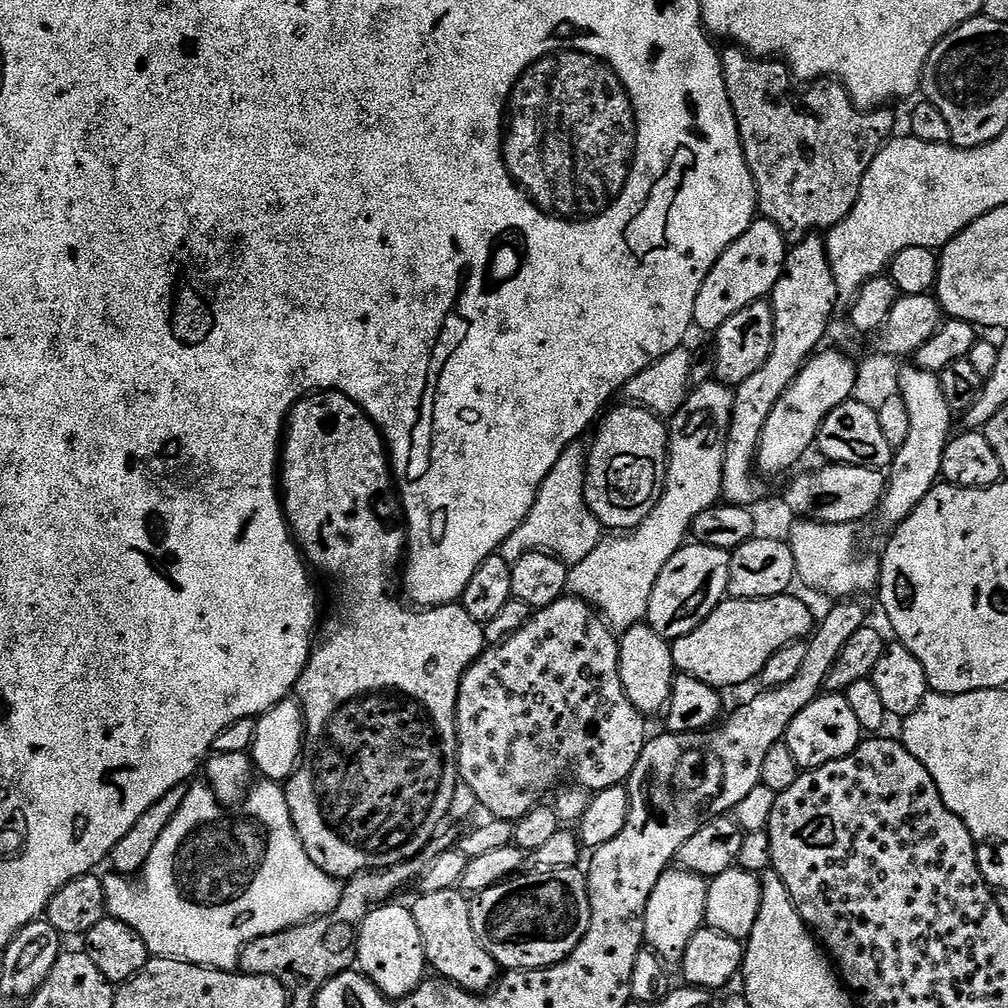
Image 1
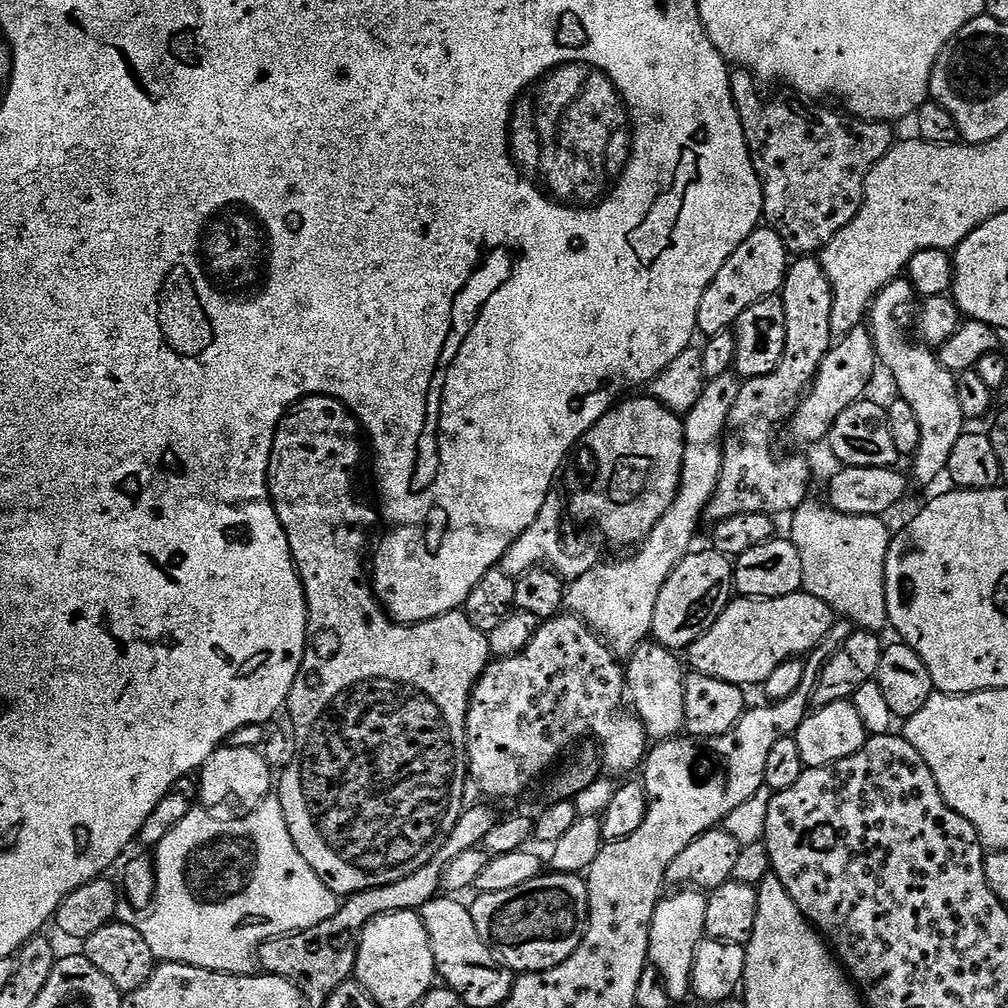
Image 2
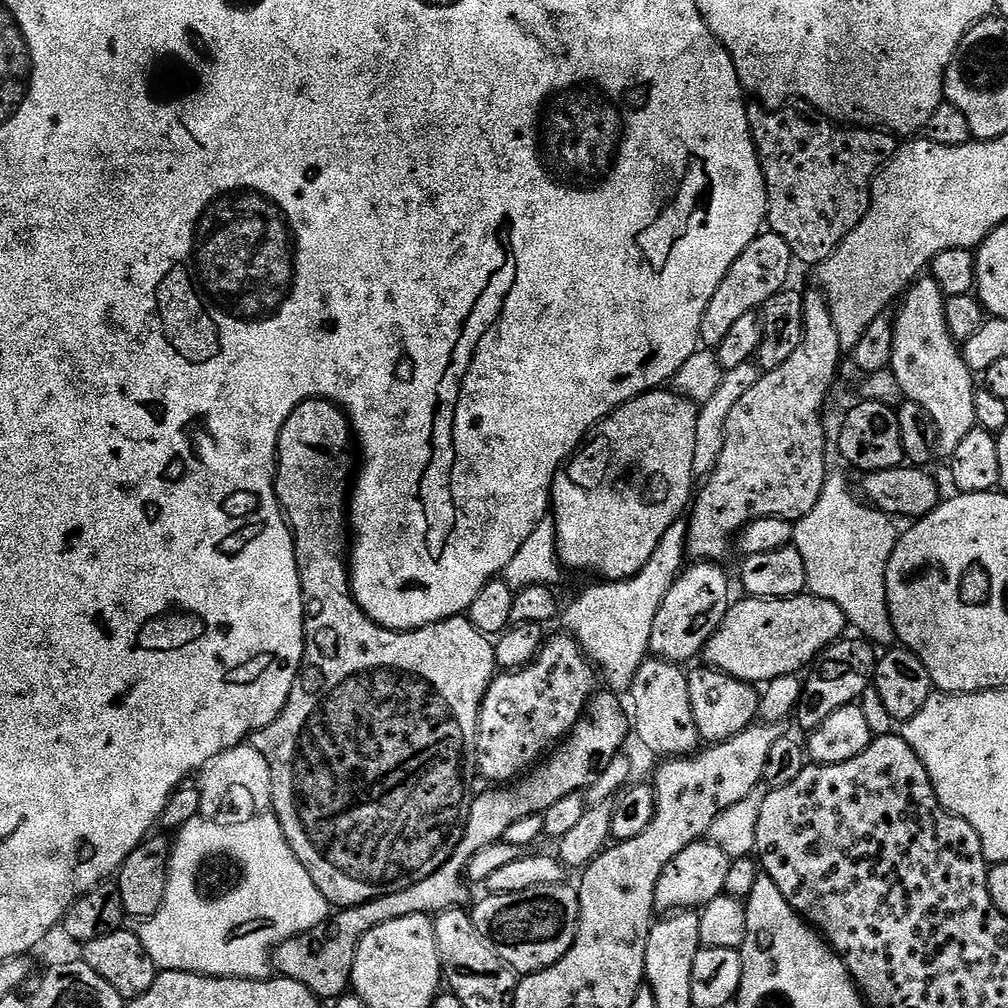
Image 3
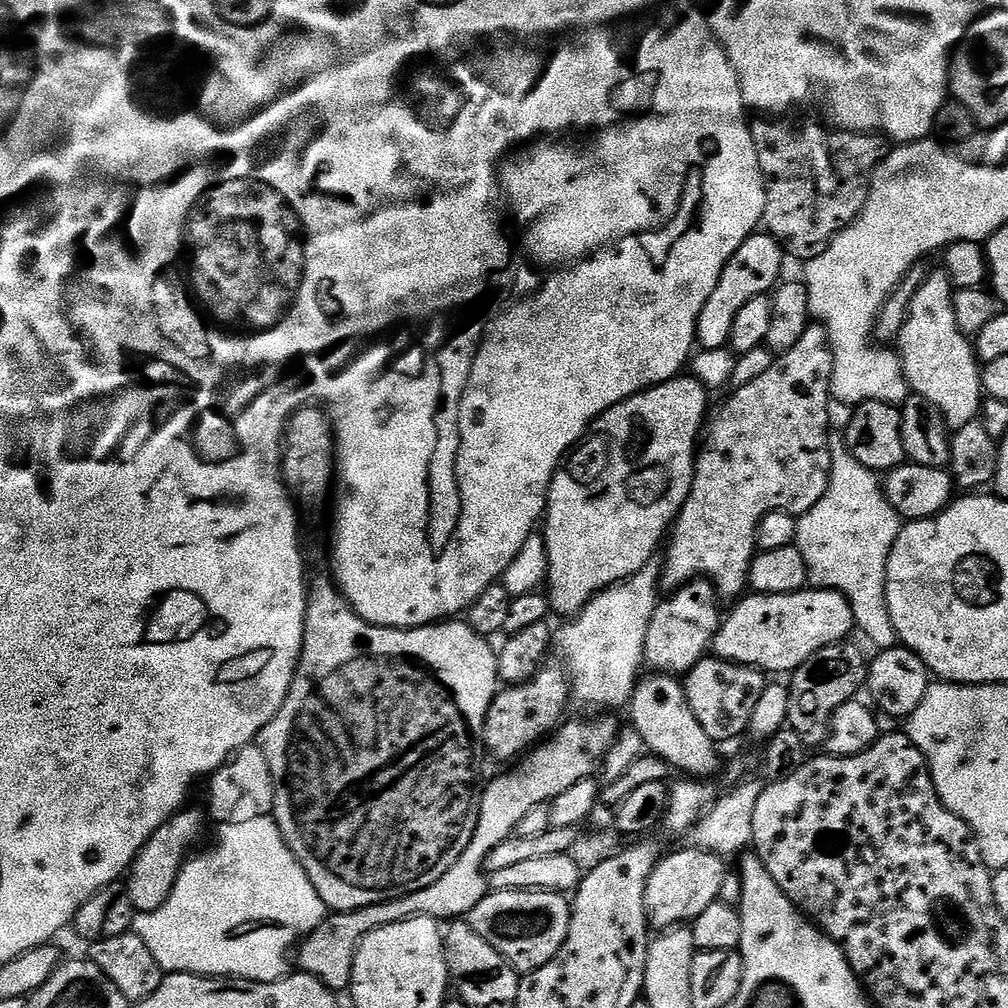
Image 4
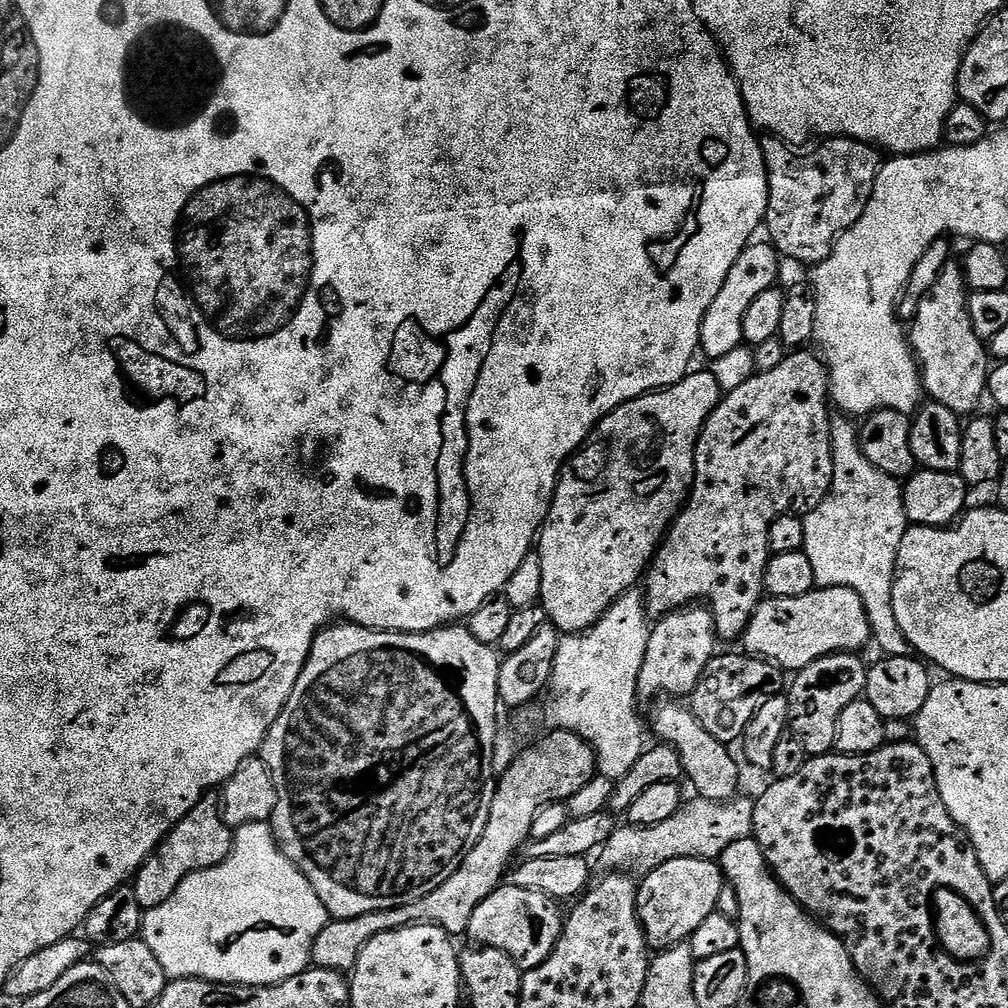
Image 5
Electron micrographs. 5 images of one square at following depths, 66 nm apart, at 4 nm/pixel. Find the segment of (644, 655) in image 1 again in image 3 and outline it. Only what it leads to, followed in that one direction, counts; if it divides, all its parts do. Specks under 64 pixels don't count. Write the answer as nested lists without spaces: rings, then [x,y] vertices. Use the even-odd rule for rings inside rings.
[[[645,658],[642,666],[638,666],[638,674],[630,685],[632,704],[630,700],[630,716],[634,721],[634,736],[641,740],[654,755],[659,758],[675,758],[695,753],[701,747],[702,741],[698,734],[698,726],[694,726],[694,714],[690,710],[690,686],[688,672],[681,665],[670,660]]]

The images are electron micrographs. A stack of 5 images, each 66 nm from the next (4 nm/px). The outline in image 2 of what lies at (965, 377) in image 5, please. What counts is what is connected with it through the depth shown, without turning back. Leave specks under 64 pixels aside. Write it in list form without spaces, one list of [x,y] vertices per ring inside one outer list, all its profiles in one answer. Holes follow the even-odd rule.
[[[907,279],[892,280],[872,302],[870,331],[883,371],[885,368],[892,375],[892,380],[900,391],[897,392],[899,399],[908,403],[918,418],[920,441],[916,455],[910,460],[911,479],[915,483],[917,480],[920,484],[932,484],[939,476],[943,477],[947,473],[950,450],[954,450],[954,442],[958,442],[958,438],[964,435],[966,421],[956,401],[956,376],[941,366],[939,355],[931,347],[920,342],[911,344],[903,326],[900,325],[900,304],[913,299],[913,296]]]

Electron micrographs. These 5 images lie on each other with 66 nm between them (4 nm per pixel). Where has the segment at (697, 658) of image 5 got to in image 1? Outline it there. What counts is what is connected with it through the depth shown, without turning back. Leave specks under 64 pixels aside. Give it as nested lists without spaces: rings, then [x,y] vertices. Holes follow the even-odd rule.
[[[685,543],[678,554],[662,566],[662,574],[658,574],[658,582],[654,582],[654,594],[650,594],[646,617],[654,634],[671,642],[698,630],[698,626],[702,626],[702,622],[706,622],[706,618],[710,618],[710,614],[714,614],[714,610],[728,596],[731,557],[731,552],[721,548]]]

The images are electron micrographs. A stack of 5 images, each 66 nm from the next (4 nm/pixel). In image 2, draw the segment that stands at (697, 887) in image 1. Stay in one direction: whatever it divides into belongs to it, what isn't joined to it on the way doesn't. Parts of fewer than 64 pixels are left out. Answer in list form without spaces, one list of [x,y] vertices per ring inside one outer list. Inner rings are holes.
[[[676,890],[671,894],[665,895],[657,904],[654,910],[654,918],[650,926],[650,950],[648,958],[651,967],[658,970],[662,982],[666,988],[669,1001],[689,999],[692,991],[692,967],[694,966],[694,954],[696,948],[705,940],[704,927],[706,926],[706,906],[708,896],[700,890]]]

